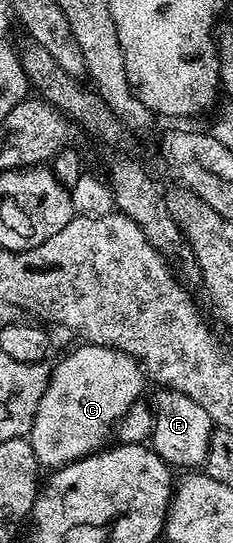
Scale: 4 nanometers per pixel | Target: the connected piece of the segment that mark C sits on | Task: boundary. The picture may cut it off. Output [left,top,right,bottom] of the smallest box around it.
[29,343,145,470]

